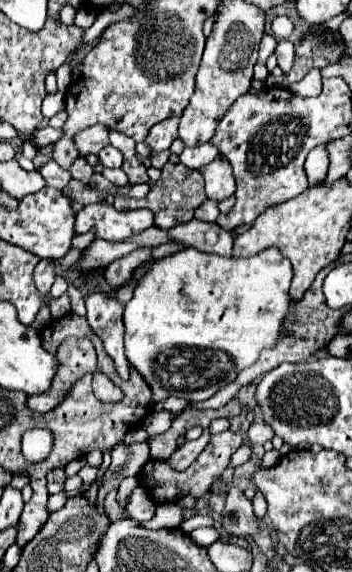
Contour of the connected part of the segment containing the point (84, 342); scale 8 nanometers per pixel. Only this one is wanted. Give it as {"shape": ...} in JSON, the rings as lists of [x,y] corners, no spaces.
{"shape":[[[66,339],[56,351],[60,361],[60,369],[56,381],[52,383],[52,391],[36,397],[28,397],[28,407],[36,413],[48,413],[54,405],[60,405],[72,389],[72,385],[82,379],[86,373],[96,369],[96,351],[88,339]]]}

